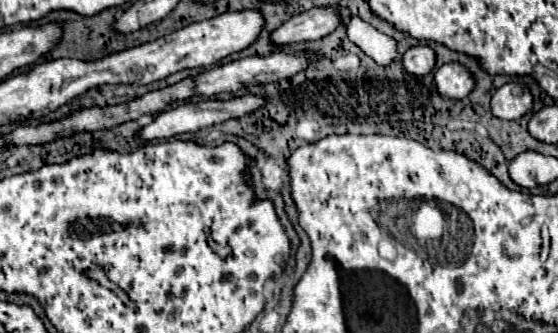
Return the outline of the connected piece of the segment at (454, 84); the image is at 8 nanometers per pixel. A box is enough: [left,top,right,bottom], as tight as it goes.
[433,63,475,101]

